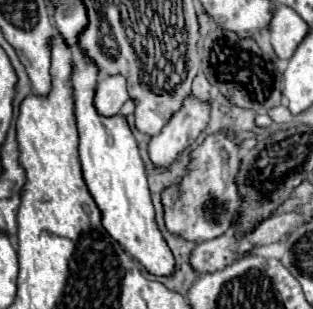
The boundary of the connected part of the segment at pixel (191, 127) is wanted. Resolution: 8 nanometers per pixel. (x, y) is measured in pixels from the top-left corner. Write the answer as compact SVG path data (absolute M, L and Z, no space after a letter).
M194 94L186 98L186 104L168 120L166 128L158 136L152 136L148 154L156 166L168 166L176 160L178 152L190 146L196 136L206 128L210 116L210 102L198 100Z

